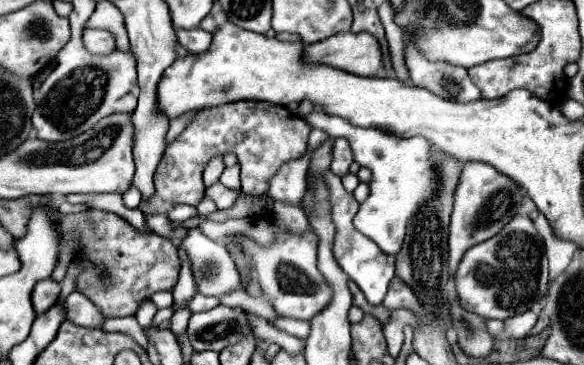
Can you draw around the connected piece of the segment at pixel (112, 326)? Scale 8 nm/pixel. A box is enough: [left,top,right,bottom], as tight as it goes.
[104,317,146,349]

